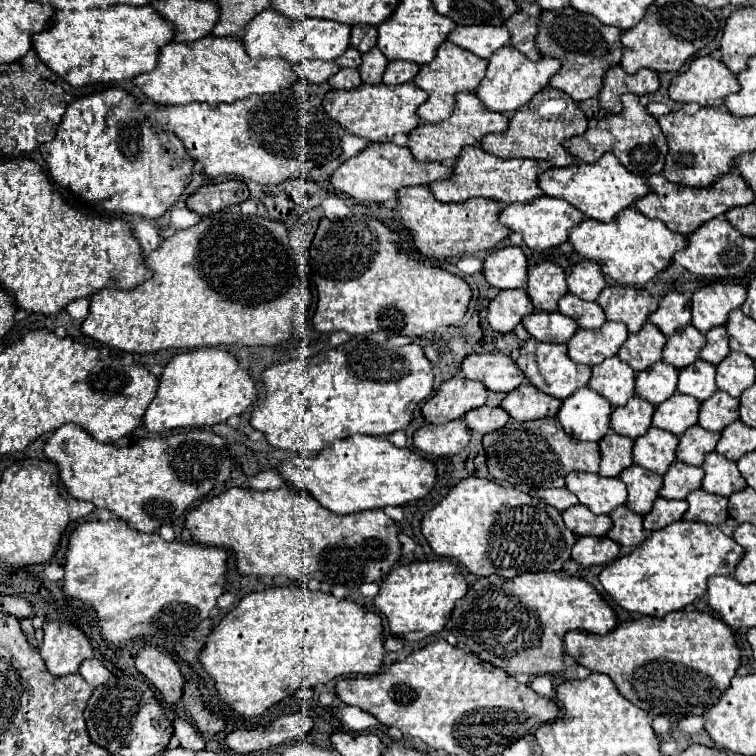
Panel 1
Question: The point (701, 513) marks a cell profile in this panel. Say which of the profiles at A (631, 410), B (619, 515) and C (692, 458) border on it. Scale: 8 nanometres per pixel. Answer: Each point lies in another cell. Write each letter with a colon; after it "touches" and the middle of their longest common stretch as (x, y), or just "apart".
A: apart
B: apart
C: apart

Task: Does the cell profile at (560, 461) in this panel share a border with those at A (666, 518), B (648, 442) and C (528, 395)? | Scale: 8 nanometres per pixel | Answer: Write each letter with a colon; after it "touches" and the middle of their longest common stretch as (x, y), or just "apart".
A: apart
B: apart
C: touches (533, 418)

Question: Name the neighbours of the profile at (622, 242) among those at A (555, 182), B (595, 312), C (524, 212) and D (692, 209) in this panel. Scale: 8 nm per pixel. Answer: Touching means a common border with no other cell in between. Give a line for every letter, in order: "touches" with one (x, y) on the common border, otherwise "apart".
A: touches (612, 219)
B: apart
C: touches (573, 227)
D: touches (660, 220)

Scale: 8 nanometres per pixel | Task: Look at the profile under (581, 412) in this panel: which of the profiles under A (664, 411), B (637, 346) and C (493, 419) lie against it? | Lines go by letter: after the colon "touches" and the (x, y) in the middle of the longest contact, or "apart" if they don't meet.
A: apart
B: apart
C: apart

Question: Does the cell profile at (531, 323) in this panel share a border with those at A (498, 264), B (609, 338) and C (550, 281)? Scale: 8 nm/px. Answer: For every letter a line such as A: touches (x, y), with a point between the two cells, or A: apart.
A: apart
B: touches (573, 336)
C: touches (546, 311)

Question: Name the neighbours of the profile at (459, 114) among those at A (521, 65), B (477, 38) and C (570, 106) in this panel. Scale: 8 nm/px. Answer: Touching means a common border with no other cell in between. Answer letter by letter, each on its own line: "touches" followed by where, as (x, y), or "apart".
A: touches (489, 107)
B: apart
C: touches (497, 132)

